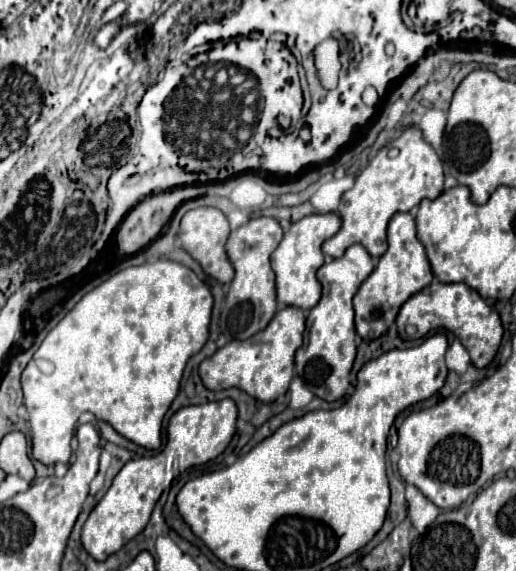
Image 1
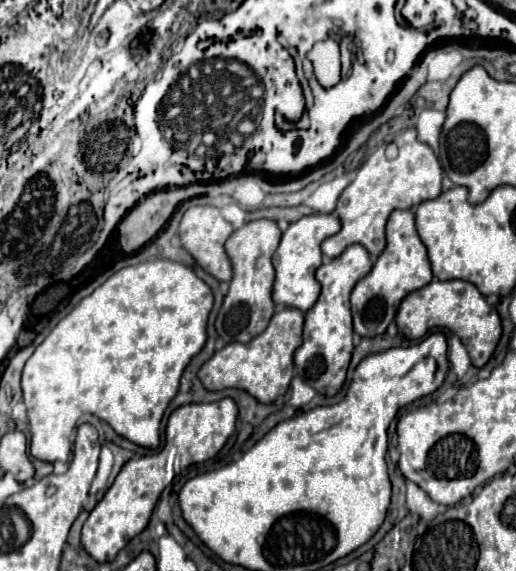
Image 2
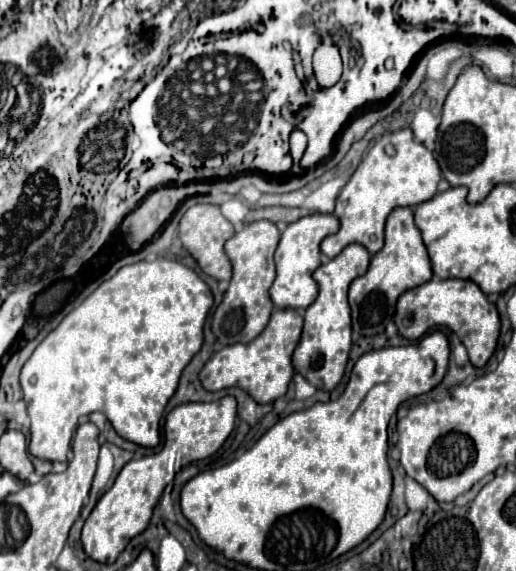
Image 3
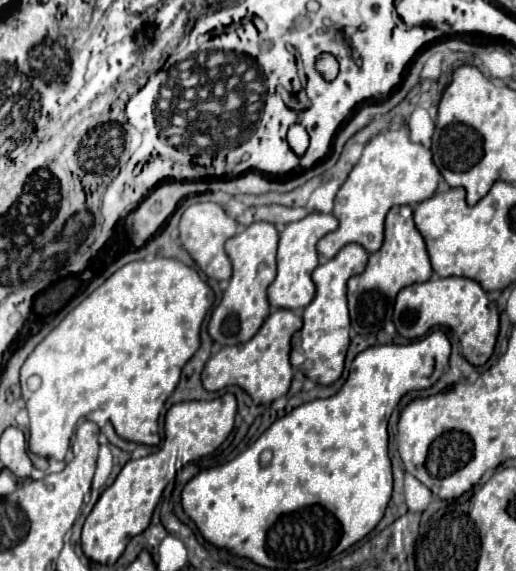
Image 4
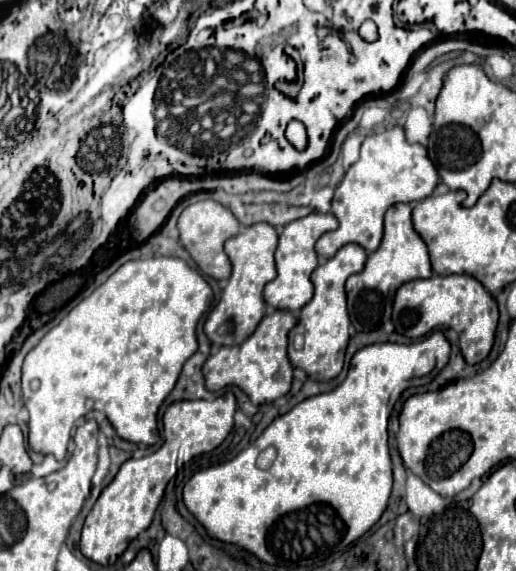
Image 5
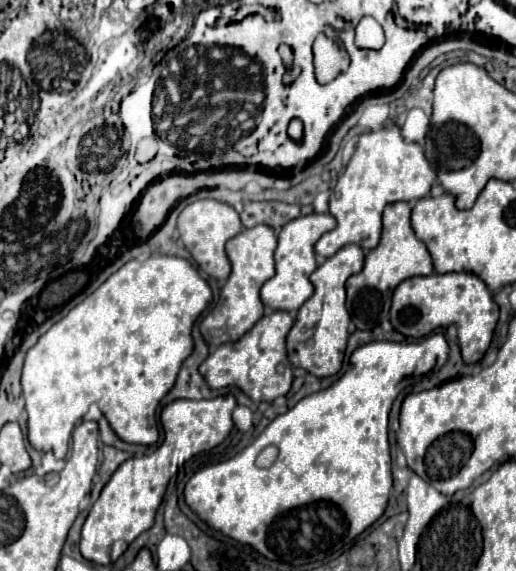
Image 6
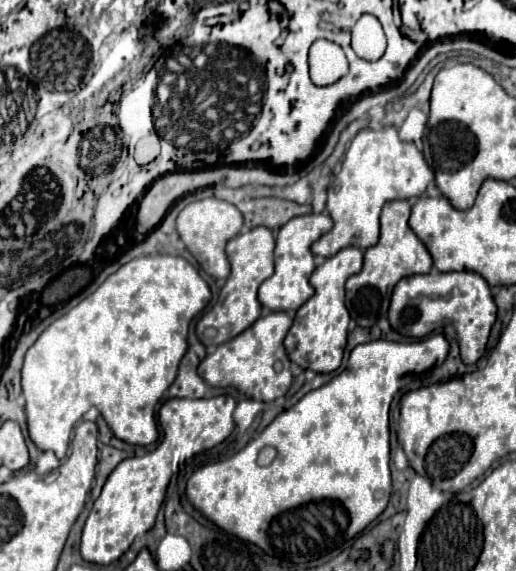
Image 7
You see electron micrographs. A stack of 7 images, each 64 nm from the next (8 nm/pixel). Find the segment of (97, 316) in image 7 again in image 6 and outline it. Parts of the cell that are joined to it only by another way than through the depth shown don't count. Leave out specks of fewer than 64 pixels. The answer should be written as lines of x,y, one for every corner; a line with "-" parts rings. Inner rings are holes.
150,256
146,260
130,260
128,264
124,264
116,274
112,274
94,294
90,294
84,302
80,302
76,308
72,308
62,320
58,320
46,334
42,334
38,338
38,342
28,350
26,360
24,360
24,370
22,370
22,394
26,398
26,412
28,412
28,440
30,444
40,450
40,452
54,452
54,456
58,460
62,460
68,452
68,442
72,436
72,430
76,426
76,422
88,412
90,402
98,404
98,408
102,410
102,414
106,416
106,420
110,422
112,430
116,432
116,436
124,442
136,445
151,445
158,440
158,428
150,428
150,422
154,420
154,412
158,402
162,400
162,396
174,386
180,364
184,362
184,356
188,356
188,352
192,352
192,324
196,322
196,318
206,310
206,306
212,300
212,290
208,286
208,282
198,274
198,270
184,258
176,258
176,256

